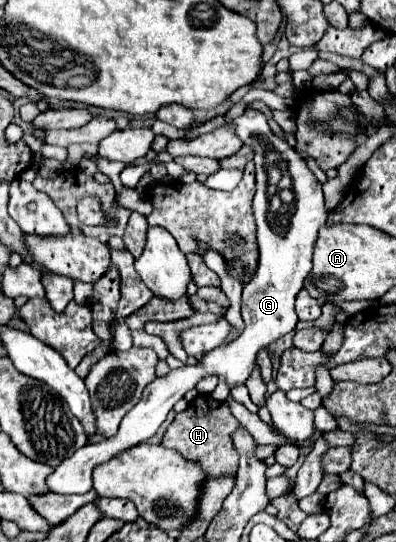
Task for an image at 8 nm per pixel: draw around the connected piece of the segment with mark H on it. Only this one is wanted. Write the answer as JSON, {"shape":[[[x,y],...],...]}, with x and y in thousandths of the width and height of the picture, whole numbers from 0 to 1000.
{"shape":[[[497,734],[477,753],[437,775],[412,804],[412,823],[457,834],[472,849],[508,852],[508,863],[528,871],[528,882],[548,882],[558,875],[593,875],[598,871],[598,830],[588,827],[583,801],[604,790],[604,779],[583,764],[568,742],[543,745],[528,734]]]}

